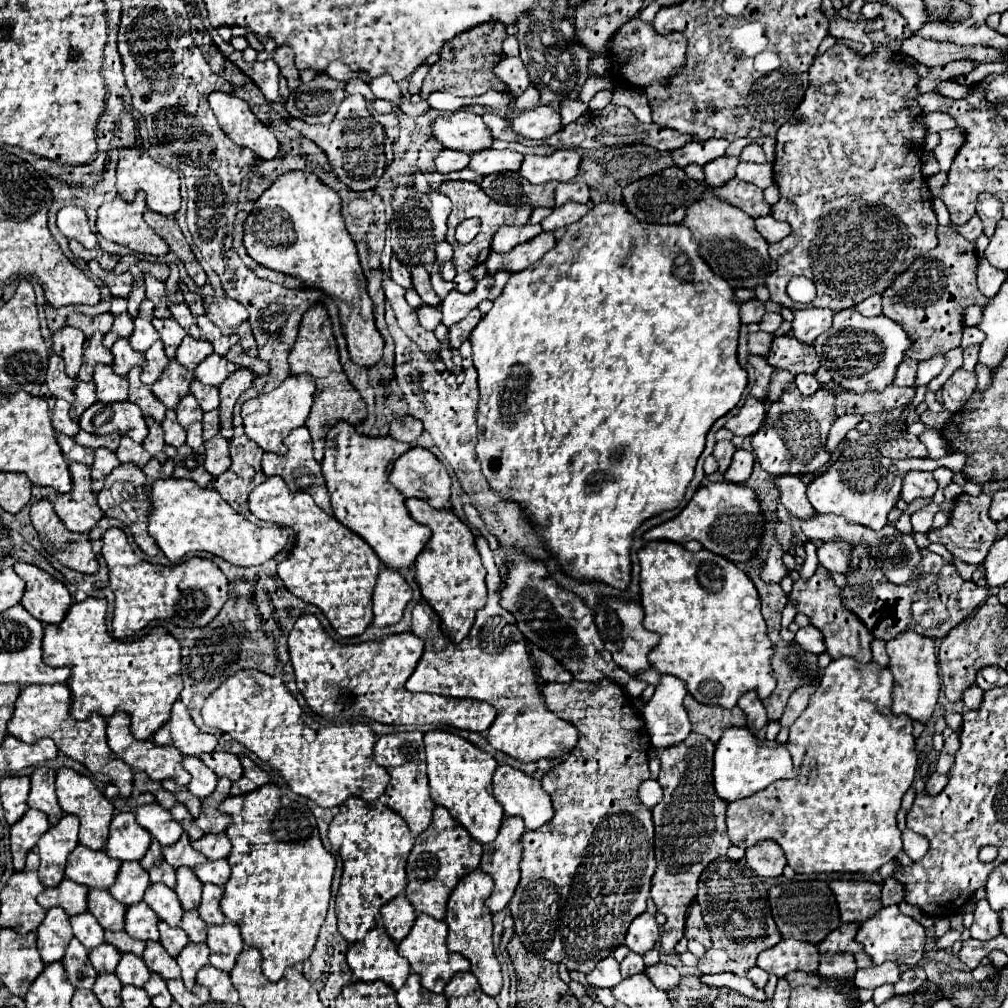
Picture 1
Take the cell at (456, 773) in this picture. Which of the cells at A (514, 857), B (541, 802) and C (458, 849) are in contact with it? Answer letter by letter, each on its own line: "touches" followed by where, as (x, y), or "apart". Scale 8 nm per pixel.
A: touches (497, 832)
B: touches (492, 791)
C: touches (460, 824)

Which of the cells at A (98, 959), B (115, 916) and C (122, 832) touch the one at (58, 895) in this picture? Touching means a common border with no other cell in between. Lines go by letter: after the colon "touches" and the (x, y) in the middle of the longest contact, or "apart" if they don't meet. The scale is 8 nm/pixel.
A: apart
B: touches (86, 899)
C: apart

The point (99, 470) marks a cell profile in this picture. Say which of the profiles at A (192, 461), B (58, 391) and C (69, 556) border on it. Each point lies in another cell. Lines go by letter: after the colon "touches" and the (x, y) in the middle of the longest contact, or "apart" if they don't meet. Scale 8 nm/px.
A: apart
B: apart
C: apart

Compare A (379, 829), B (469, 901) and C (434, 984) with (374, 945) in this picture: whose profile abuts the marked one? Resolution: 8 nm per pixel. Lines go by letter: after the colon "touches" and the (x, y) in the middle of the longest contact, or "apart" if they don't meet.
A: touches (364, 935)
B: apart
C: touches (403, 957)

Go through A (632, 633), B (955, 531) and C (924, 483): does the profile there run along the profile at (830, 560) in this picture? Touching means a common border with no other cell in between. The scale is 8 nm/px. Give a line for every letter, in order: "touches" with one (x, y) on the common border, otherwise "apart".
A: apart
B: apart
C: apart

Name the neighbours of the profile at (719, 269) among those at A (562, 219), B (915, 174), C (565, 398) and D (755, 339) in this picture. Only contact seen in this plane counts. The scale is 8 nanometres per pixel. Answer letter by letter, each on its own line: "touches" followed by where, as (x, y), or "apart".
A: apart
B: touches (768, 253)
C: touches (703, 258)
D: apart

